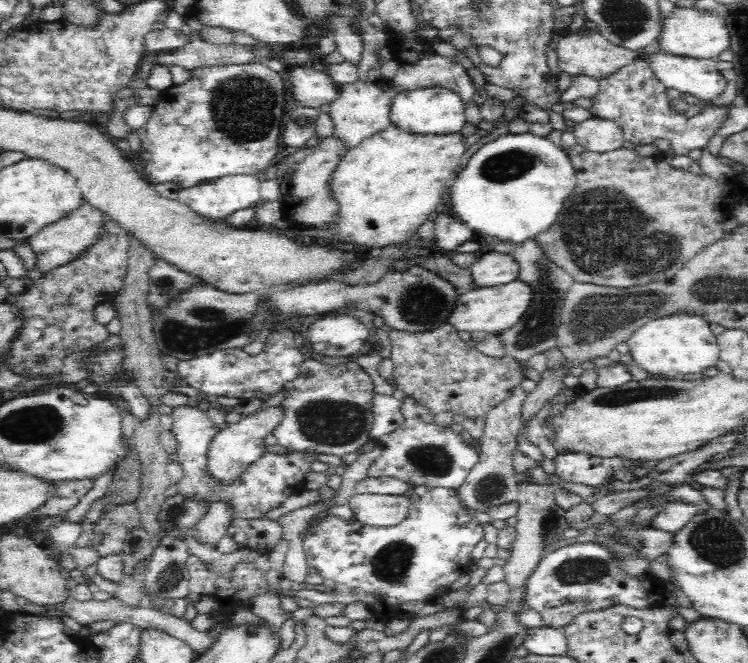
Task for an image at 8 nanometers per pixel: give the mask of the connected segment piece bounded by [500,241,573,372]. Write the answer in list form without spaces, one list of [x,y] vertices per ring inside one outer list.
[[[528,241],[528,246],[516,246],[512,259],[520,267],[518,280],[526,281],[534,287],[534,300],[526,313],[512,328],[500,333],[505,354],[520,361],[522,371],[526,372],[527,360],[538,353],[550,353],[557,342],[557,330],[561,326],[560,313],[565,294],[573,279],[558,266],[552,266],[542,254],[535,241]]]

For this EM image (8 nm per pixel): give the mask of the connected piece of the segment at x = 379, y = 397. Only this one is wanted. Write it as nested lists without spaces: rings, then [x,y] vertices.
[[[374,394],[374,420],[370,436],[374,440],[404,428],[406,417],[402,413],[402,402],[386,394]]]

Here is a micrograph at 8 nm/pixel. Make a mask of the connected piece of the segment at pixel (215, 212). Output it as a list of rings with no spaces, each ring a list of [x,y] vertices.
[[[256,174],[226,175],[178,190],[177,201],[186,204],[194,213],[206,218],[206,220],[223,221],[226,216],[234,214],[236,210],[256,207],[262,202],[260,197],[261,181],[261,176]]]

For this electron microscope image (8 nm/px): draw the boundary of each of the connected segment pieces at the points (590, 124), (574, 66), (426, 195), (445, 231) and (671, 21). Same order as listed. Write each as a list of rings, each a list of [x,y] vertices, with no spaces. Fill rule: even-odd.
[[[592,117],[584,122],[576,123],[572,133],[576,144],[590,152],[610,152],[624,146],[623,130],[614,121]]]
[[[582,28],[582,34],[570,34],[556,42],[556,54],[558,54],[558,68],[570,76],[589,76],[596,80],[608,78],[616,74],[620,68],[632,64],[637,58],[637,51],[624,48],[623,46],[611,43],[600,32],[588,34]]]
[[[390,123],[386,130],[365,138],[340,160],[332,176],[336,199],[344,206],[344,222],[332,234],[354,244],[380,247],[406,244],[436,210],[446,180],[466,152],[469,130],[444,134],[418,134]]]
[[[440,213],[433,222],[435,223],[434,237],[437,251],[451,253],[466,241],[475,241],[474,234],[476,233],[461,222],[458,216]]]
[[[675,7],[669,15],[670,17],[664,19],[658,37],[658,44],[662,49],[674,55],[711,59],[730,48],[731,38],[726,21],[718,13],[702,8]]]

